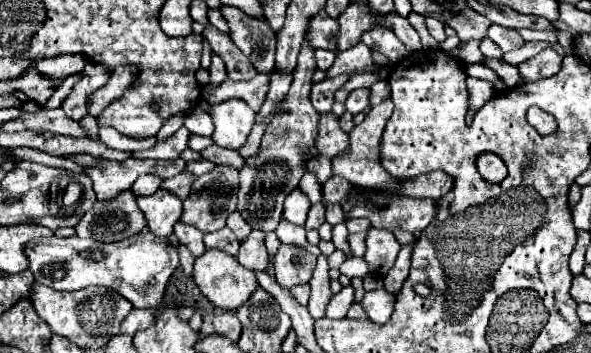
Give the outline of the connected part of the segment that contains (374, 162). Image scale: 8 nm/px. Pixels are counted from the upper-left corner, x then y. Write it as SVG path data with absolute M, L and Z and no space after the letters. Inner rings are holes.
M383 100L379 106L373 106L365 120L355 126L349 134L349 150L339 154L333 160L333 174L345 178L349 184L353 186L361 186L361 188L387 188L391 192L395 192L397 184L393 182L393 178L387 174L387 170L383 170L381 162L379 162L379 142L381 142L381 134L385 130L387 118L391 118L391 110L393 110L393 102L391 100Z

